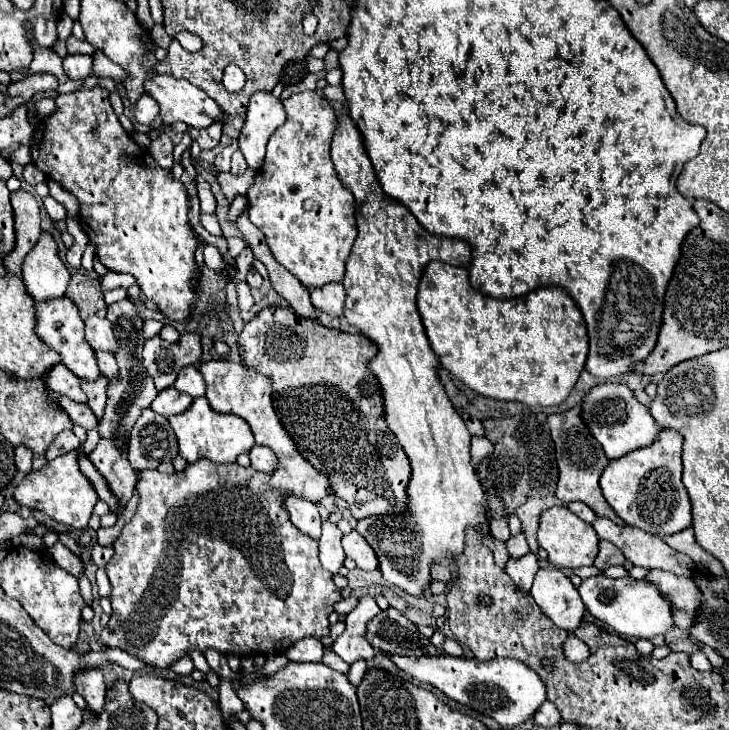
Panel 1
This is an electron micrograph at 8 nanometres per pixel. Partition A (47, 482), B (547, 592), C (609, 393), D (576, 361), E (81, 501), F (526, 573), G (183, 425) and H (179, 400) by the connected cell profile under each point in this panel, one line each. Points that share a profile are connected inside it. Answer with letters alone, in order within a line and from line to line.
A E
B
C
D
F
G
H

